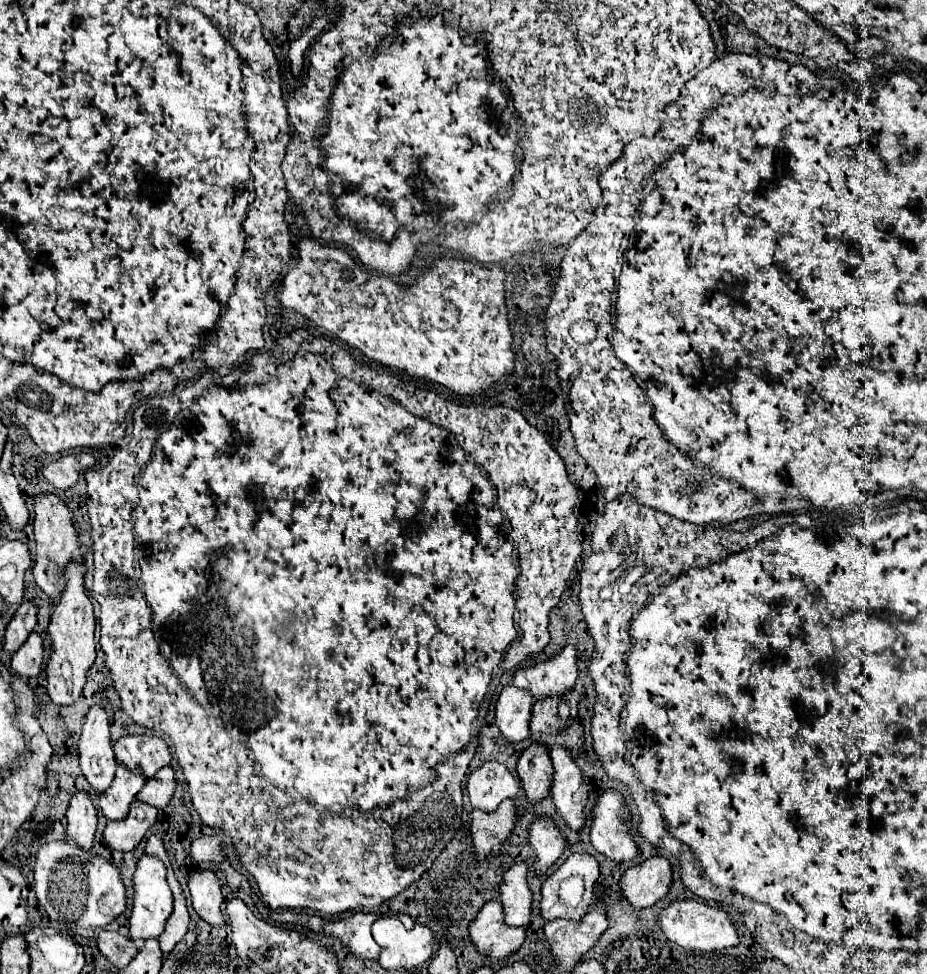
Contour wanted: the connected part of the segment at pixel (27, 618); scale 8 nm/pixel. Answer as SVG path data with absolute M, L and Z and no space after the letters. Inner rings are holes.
M22 602L10 620L4 634L4 652L14 654L28 638L28 634L36 626L36 606L32 602Z

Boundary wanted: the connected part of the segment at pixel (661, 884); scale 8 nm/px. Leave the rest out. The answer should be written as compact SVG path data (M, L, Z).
M654 856L638 866L628 868L618 886L626 900L636 908L654 906L660 898L666 896L672 882L670 862L662 856Z

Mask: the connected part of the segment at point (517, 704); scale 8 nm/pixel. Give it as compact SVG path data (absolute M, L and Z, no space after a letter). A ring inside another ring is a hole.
M506 686L502 690L494 712L502 740L514 744L530 736L528 718L532 716L532 704L532 698L528 698L524 690L516 690L514 686Z

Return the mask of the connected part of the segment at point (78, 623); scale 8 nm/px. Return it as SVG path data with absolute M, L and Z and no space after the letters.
M80 558L72 560L68 566L68 586L56 604L50 626L48 626L48 638L50 638L50 660L46 662L46 690L48 696L56 706L70 706L78 700L82 694L82 686L86 682L86 674L96 658L96 642L94 642L94 614L92 614L92 604L88 596L84 594L84 572L86 566L82 564Z

